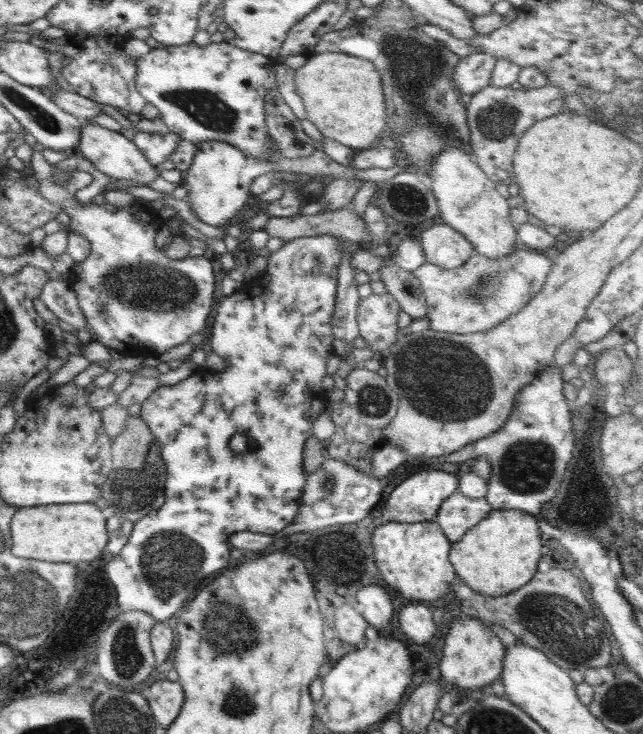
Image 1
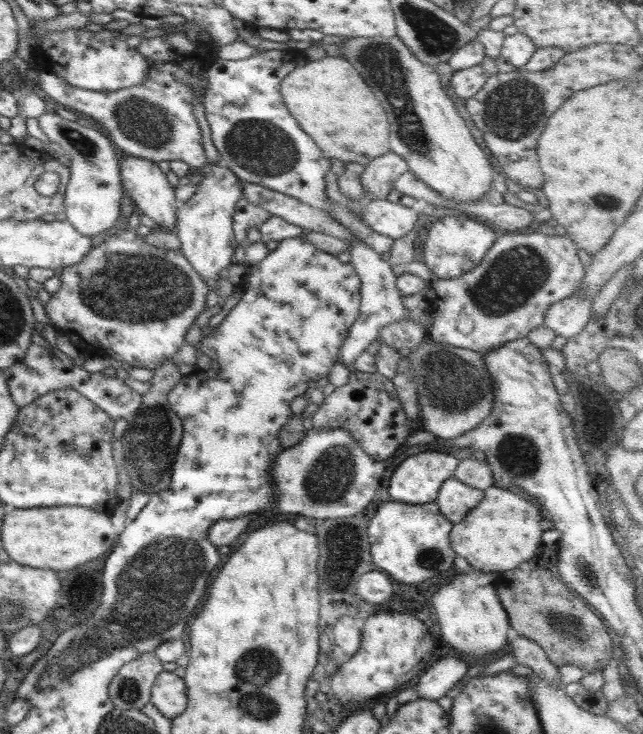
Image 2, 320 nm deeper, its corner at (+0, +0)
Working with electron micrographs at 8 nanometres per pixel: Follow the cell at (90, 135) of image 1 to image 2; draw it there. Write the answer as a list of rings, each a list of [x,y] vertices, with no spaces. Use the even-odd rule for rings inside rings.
[[[118,153],[120,167],[120,182],[124,192],[130,197],[143,215],[149,216],[156,222],[158,229],[174,231],[177,226],[177,211],[180,204],[174,195],[175,189],[170,185],[167,176],[160,171],[157,163],[152,160],[144,160],[137,156]]]

